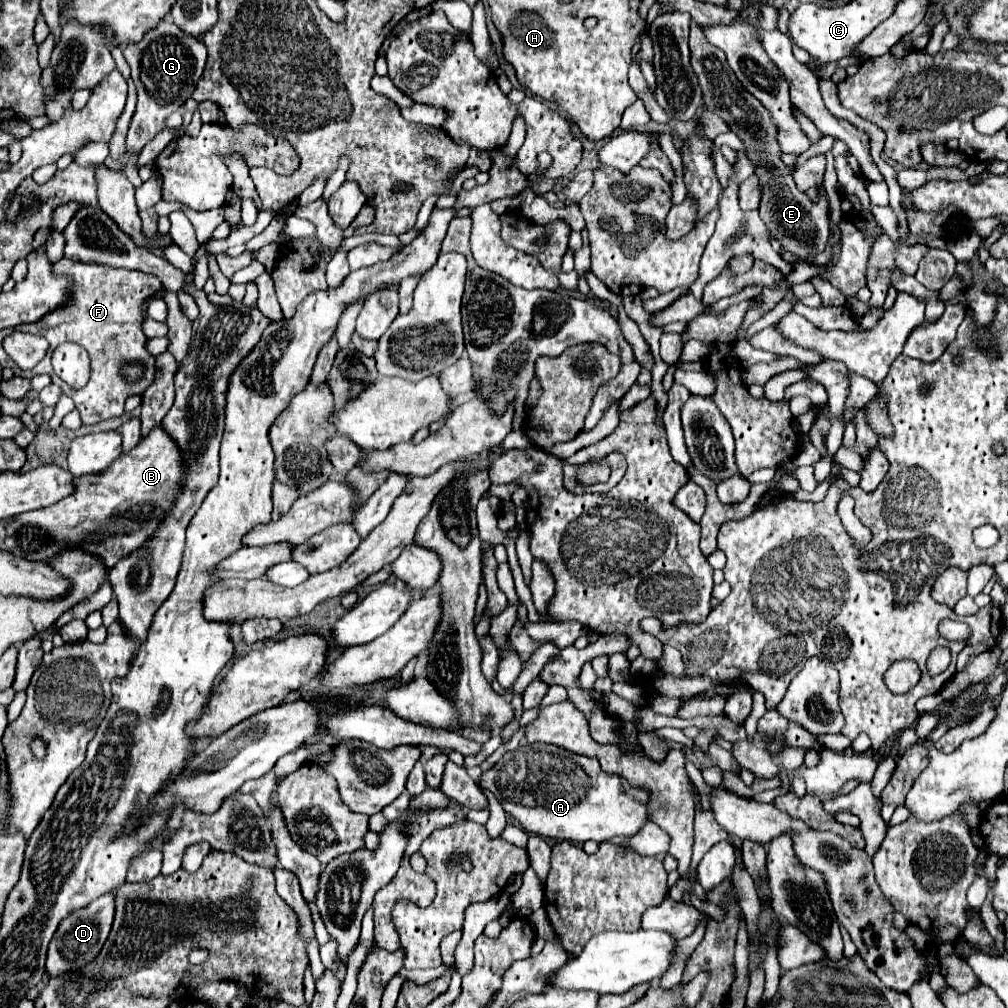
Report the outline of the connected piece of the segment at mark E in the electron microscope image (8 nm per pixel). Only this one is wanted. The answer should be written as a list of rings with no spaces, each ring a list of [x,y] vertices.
[[[691,22],[689,46],[691,46],[691,64],[703,88],[705,108],[721,116],[731,126],[731,130],[743,140],[749,160],[757,164],[755,174],[761,178],[761,190],[763,190],[761,206],[759,206],[761,220],[767,224],[769,232],[773,232],[775,240],[781,246],[789,246],[789,250],[793,250],[795,254],[813,254],[817,250],[823,250],[829,238],[827,196],[821,194],[821,202],[813,206],[813,202],[805,198],[805,192],[797,190],[791,176],[793,168],[785,166],[779,160],[781,150],[777,146],[773,120],[769,118],[769,114],[765,114],[765,108],[761,108],[761,104],[735,80],[733,70],[729,70],[729,64],[725,62],[725,54],[717,46],[707,42],[703,28],[697,22]]]

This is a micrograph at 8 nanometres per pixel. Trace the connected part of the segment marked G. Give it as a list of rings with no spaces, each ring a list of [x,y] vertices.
[[[165,20],[161,22],[161,26],[157,26],[157,30],[145,34],[145,38],[135,46],[125,46],[123,54],[131,66],[131,78],[139,90],[137,110],[127,134],[127,152],[141,152],[141,148],[149,140],[153,140],[159,130],[165,128],[165,118],[171,112],[179,110],[187,98],[191,98],[203,74],[207,52],[203,42],[181,34],[181,30],[173,26],[173,22]]]

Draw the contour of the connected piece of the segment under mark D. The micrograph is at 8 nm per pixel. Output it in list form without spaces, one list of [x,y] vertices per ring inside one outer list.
[[[115,890],[105,892],[97,900],[89,902],[89,906],[79,908],[75,912],[71,912],[67,918],[63,918],[49,942],[47,972],[51,976],[63,976],[69,970],[79,970],[85,964],[93,962],[109,936],[109,930],[113,924],[113,914],[115,914]]]

